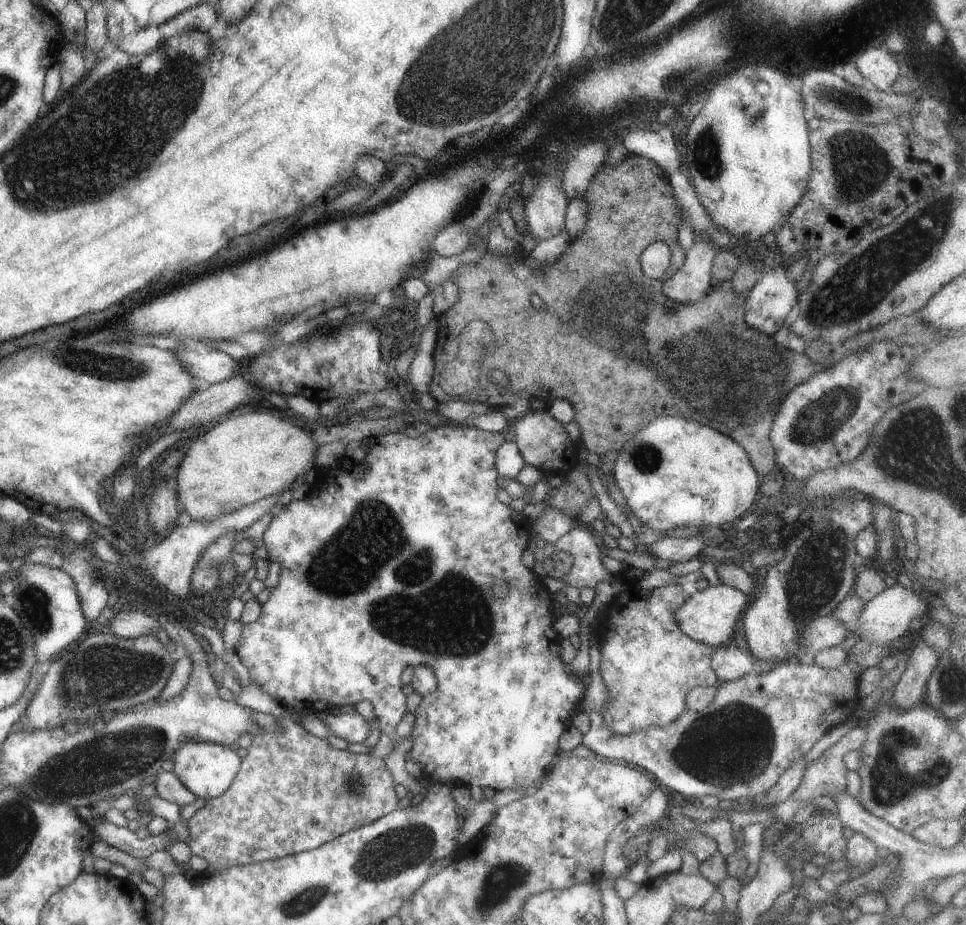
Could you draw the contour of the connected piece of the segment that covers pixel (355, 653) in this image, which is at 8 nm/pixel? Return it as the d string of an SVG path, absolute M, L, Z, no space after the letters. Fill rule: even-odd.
M467 425L464 427L438 428L429 426L425 429L425 431L427 433L427 438L425 439L422 439L418 434L409 434L405 432L380 434L367 439L367 446L369 446L369 448L367 448L367 452L362 456L363 461L351 462L349 458L343 455L338 460L338 466L334 469L333 482L331 482L327 488L323 488L323 490L320 491L313 489L303 498L301 498L301 500L289 501L289 503L286 504L286 508L282 512L279 512L277 516L272 517L269 525L265 527L266 530L262 535L262 542L268 555L267 560L274 561L279 564L278 582L275 584L275 587L270 590L267 600L262 606L260 606L260 615L258 618L254 622L243 623L241 625L239 636L235 641L235 646L233 648L234 653L235 656L237 656L237 660L239 660L239 662L241 662L241 664L247 668L251 681L259 686L262 691L265 691L265 694L268 694L275 700L278 700L285 706L285 708L295 711L297 715L314 715L316 713L323 713L325 711L329 711L330 709L341 707L342 705L350 704L351 706L354 706L354 704L357 704L357 702L367 700L367 702L369 702L369 704L371 704L373 707L373 716L376 726L380 732L383 732L389 736L393 734L395 726L397 726L397 723L401 720L406 712L404 695L401 693L402 685L399 683L399 675L401 674L401 671L405 670L407 666L428 666L431 668L434 677L436 678L436 687L435 690L432 690L421 697L421 701L414 712L413 727L411 734L409 734L412 742L410 750L404 754L405 760L417 762L417 764L419 764L419 768L421 768L423 777L427 776L427 778L430 778L430 781L433 783L444 782L450 786L461 784L467 786L468 788L470 788L470 786L479 786L479 788L491 788L491 790L494 791L505 790L505 788L513 788L516 786L521 786L521 788L526 787L530 790L532 782L541 778L545 773L547 773L547 770L549 770L549 768L547 768L547 764L551 760L552 755L555 754L555 750L558 748L557 738L559 738L559 736L563 734L563 730L566 730L566 728L570 725L572 716L575 714L575 712L577 712L579 702L581 701L584 693L586 681L569 672L569 670L567 670L567 668L565 668L564 664L561 662L558 655L558 643L560 638L558 633L553 630L551 626L553 623L552 596L546 590L546 587L542 582L542 578L537 577L532 569L527 569L521 564L521 552L526 549L529 539L529 522L526 521L521 511L513 511L509 505L505 505L497 499L496 492L498 488L495 482L495 480L497 480L497 473L494 469L494 454L497 448L503 444L503 441L508 439L507 434L490 433L487 431L482 431L477 427L468 427ZM502 580L505 582L505 584L507 584L507 596L505 596L505 598L493 598L493 594L491 594L491 585L493 582L500 583Z

